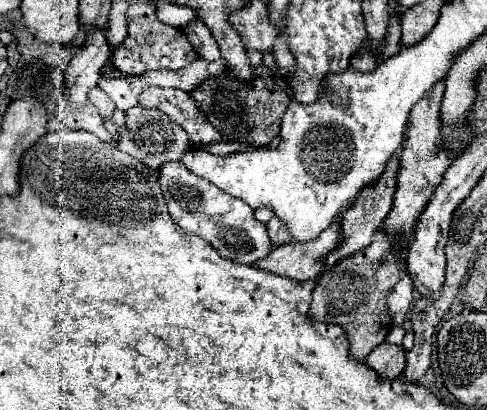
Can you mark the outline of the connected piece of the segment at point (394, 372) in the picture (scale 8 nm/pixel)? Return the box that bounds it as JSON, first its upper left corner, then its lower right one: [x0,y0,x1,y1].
[365,342,405,380]

